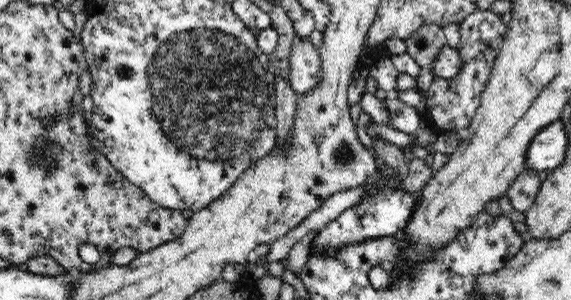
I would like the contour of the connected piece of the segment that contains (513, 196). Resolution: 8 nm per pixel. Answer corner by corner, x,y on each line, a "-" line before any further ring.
525,167
507,193
508,201
514,207
513,210
525,214
536,201
542,184
538,171

